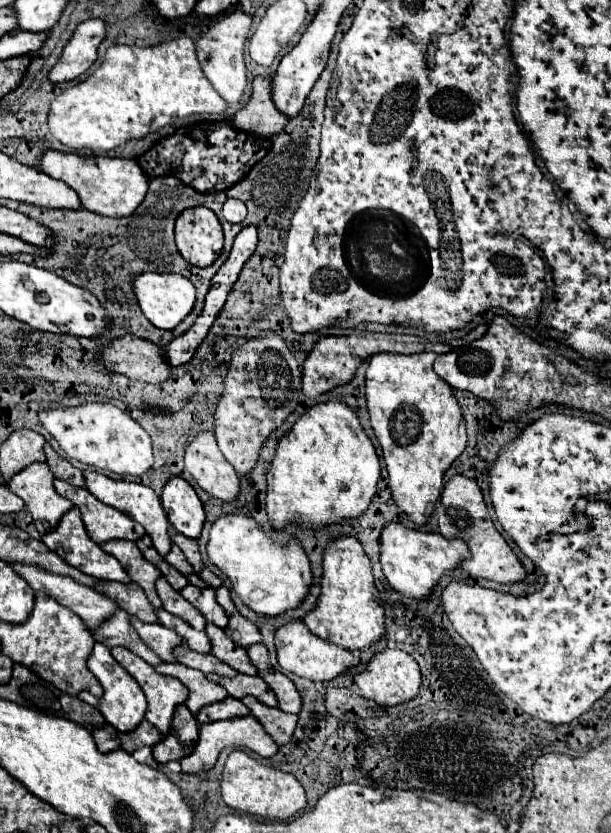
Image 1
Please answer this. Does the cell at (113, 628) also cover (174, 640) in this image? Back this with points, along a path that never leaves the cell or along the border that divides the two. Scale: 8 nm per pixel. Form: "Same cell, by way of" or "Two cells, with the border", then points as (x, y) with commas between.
Two cells, with the border (131, 616), (132, 627), (138, 632), (143, 642), (148, 647), (151, 647), (152, 651), (156, 652), (156, 655), (160, 656), (163, 662)

